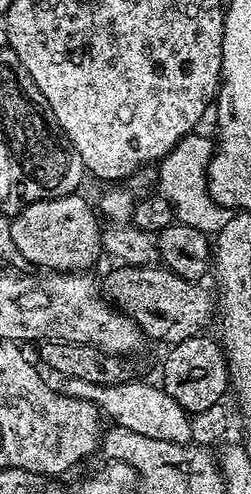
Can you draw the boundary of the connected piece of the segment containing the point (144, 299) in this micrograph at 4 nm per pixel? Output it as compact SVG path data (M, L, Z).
M120 265L117 271L109 273L106 291L111 302L130 316L147 338L149 335L171 345L201 334L212 319L212 299L200 286L199 282L184 279L164 265Z

